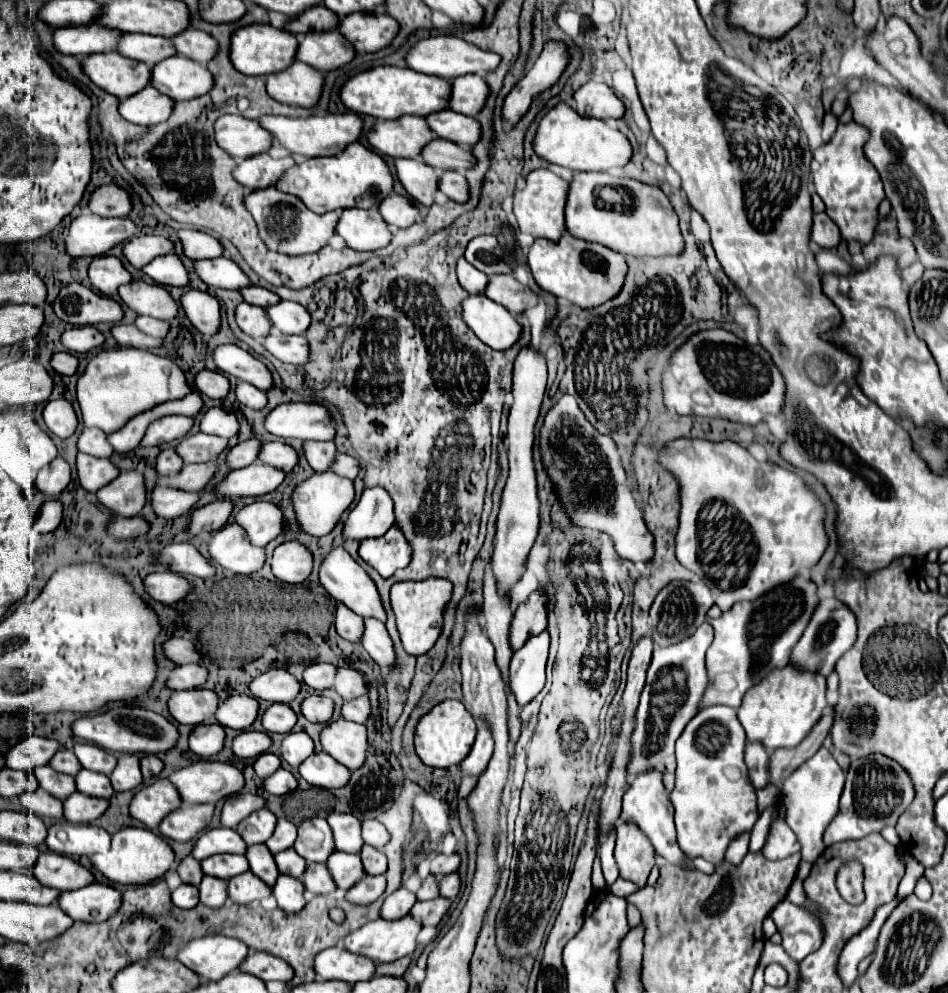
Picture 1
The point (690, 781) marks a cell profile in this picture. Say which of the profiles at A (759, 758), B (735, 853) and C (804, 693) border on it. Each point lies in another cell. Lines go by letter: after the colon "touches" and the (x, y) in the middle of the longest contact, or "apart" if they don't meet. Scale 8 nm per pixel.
A: touches (746, 766)
B: touches (731, 841)
C: touches (740, 724)

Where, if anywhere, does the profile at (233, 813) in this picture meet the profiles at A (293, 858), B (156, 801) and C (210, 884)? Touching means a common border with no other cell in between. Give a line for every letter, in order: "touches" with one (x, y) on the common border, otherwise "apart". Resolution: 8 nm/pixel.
A: apart
B: apart
C: apart

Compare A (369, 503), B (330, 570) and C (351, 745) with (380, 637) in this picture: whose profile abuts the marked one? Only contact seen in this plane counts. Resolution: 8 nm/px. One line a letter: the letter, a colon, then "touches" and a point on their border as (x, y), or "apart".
A: apart
B: touches (376, 619)
C: apart

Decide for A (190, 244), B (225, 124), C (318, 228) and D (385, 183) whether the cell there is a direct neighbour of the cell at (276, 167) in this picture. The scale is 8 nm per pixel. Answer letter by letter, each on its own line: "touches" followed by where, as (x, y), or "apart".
A: apart
B: touches (257, 153)
C: touches (261, 188)
D: touches (283, 173)

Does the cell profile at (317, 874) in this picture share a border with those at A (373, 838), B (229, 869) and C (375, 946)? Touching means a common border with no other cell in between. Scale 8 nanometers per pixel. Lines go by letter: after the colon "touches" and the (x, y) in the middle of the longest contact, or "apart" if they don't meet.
A: apart
B: apart
C: apart

